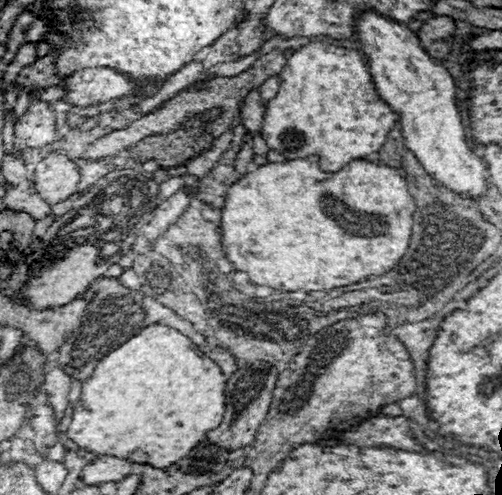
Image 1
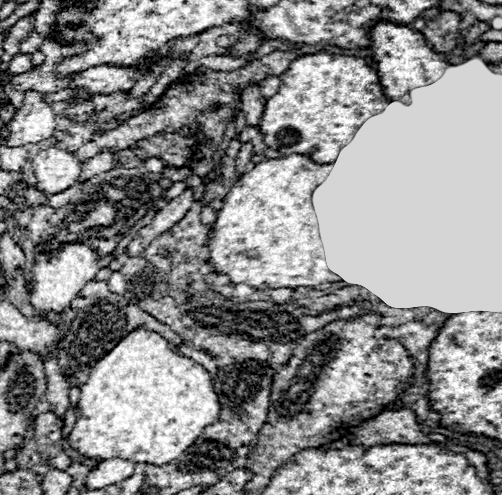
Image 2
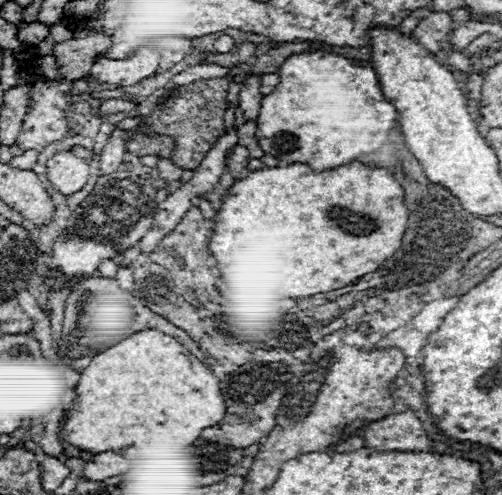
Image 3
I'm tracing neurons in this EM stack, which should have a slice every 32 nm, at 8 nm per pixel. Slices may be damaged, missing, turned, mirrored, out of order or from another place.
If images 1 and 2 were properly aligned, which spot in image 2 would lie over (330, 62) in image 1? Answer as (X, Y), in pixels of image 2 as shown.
(336, 69)

